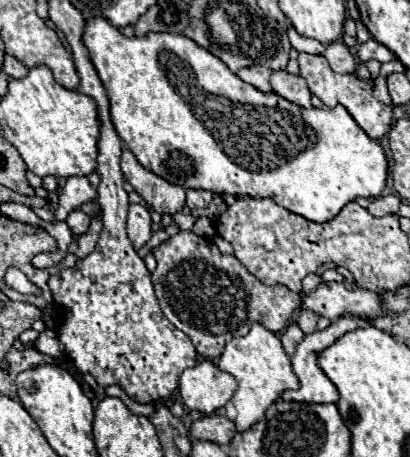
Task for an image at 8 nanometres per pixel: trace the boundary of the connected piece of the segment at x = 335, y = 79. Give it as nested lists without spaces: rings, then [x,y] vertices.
[[[300,53],[298,55],[298,63],[300,63],[300,77],[306,79],[310,91],[326,105],[326,107],[336,107],[336,105],[344,105],[346,111],[354,117],[354,121],[360,125],[360,129],[370,137],[370,139],[380,139],[390,131],[392,125],[392,107],[380,103],[374,97],[374,89],[372,83],[358,79],[356,75],[338,75],[332,73],[328,61],[324,61],[322,55],[308,55],[308,53]]]

